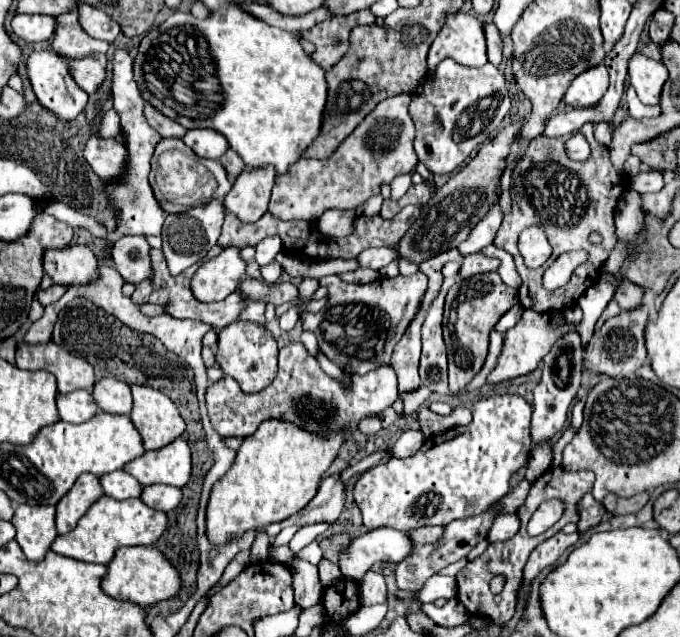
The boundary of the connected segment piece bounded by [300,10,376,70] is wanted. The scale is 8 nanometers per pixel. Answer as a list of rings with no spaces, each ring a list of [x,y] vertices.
[[[370,10],[350,14],[348,18],[330,18],[316,24],[310,30],[302,30],[300,36],[310,40],[316,46],[312,60],[318,62],[324,70],[330,70],[348,50],[348,34],[352,26],[374,24],[376,16]]]

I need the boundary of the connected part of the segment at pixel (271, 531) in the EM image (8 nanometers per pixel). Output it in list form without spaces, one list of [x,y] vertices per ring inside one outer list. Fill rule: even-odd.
[[[336,472],[322,480],[318,494],[306,508],[302,508],[298,514],[290,516],[278,524],[270,524],[266,528],[266,532],[268,532],[268,536],[278,536],[280,530],[290,524],[306,526],[306,524],[316,524],[316,522],[334,522],[344,508],[344,500],[346,500],[346,486],[340,480],[340,472]]]

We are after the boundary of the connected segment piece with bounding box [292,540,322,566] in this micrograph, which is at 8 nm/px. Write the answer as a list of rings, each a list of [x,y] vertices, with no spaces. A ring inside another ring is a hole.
[[[314,540],[314,542],[310,542],[310,544],[308,544],[308,546],[304,548],[304,550],[301,550],[300,552],[297,553],[294,556],[292,562],[294,562],[296,558],[304,558],[304,560],[308,560],[310,564],[314,564],[314,566],[318,566],[318,562],[322,560],[322,550],[320,550],[320,546],[318,546],[318,542]]]

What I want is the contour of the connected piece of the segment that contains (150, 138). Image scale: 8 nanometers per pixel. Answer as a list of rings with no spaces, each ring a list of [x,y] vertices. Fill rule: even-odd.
[[[116,50],[114,52],[114,84],[112,84],[112,94],[114,94],[114,110],[120,116],[122,132],[126,134],[126,150],[128,150],[128,176],[120,184],[108,184],[104,190],[108,194],[108,200],[112,208],[120,208],[122,222],[118,224],[118,230],[112,232],[110,242],[116,242],[124,234],[140,234],[140,236],[160,236],[162,224],[164,224],[164,212],[160,210],[160,204],[156,202],[152,188],[148,184],[148,172],[150,172],[150,160],[154,154],[156,144],[162,140],[162,136],[146,122],[144,118],[144,98],[140,96],[140,88],[134,82],[134,72],[132,64],[134,58],[126,50]]]

